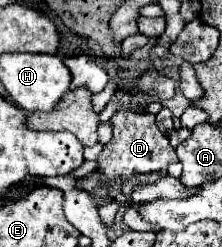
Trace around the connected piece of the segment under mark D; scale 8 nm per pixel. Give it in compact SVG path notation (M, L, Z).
M119 110L111 118L113 122L113 138L99 154L99 172L105 180L129 178L131 174L139 172L157 172L167 170L169 162L175 162L175 148L169 144L169 138L163 136L155 124L153 114L137 114L131 110Z

